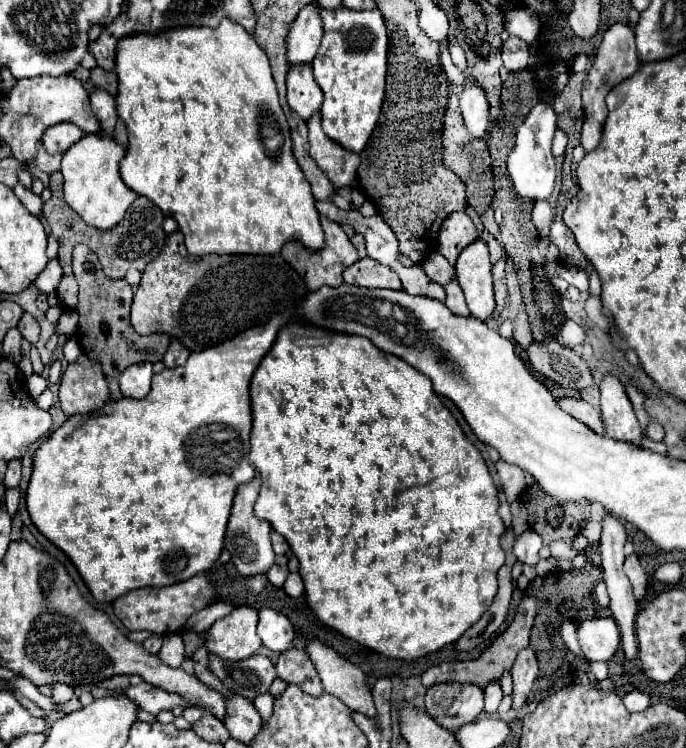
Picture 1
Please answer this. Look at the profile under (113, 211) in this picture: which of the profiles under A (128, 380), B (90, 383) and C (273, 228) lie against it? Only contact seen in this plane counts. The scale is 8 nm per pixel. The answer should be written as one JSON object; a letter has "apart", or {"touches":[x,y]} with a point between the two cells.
{"A":"apart","B":"apart","C":{"touches":[122,178]}}

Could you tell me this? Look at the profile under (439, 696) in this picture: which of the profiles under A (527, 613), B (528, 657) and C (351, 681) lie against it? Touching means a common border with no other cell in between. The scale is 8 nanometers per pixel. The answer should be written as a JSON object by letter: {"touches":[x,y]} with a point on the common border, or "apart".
{"A":{"touches":[456,682]},"B":"apart","C":"apart"}

